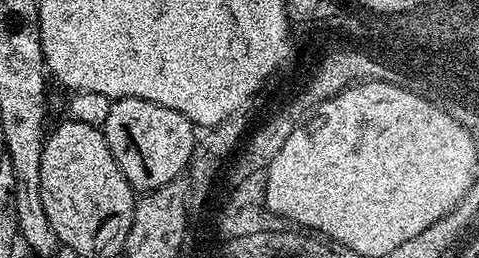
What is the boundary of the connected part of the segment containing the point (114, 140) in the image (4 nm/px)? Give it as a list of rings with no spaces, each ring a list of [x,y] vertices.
[[[133,96],[112,100],[102,131],[110,146],[110,154],[114,154],[114,162],[118,162],[130,186],[140,194],[181,179],[198,141],[197,125],[192,124],[190,118],[178,114],[178,110]]]

